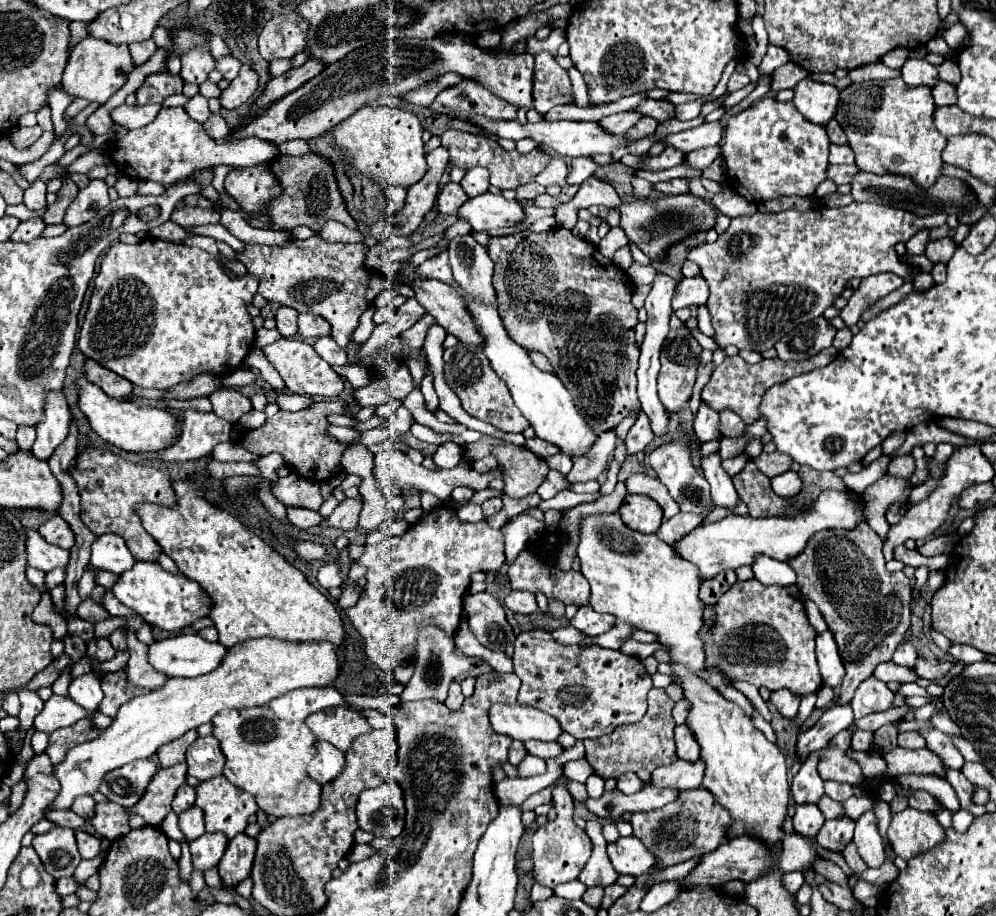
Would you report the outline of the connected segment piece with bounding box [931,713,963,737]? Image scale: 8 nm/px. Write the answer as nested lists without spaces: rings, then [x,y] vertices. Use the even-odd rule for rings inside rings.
[[[939,713],[937,717],[933,717],[931,719],[931,723],[939,729],[939,731],[943,731],[945,735],[953,735],[953,737],[963,737],[961,735],[961,731],[959,731],[959,727],[951,721],[951,717],[947,715],[947,713]]]

